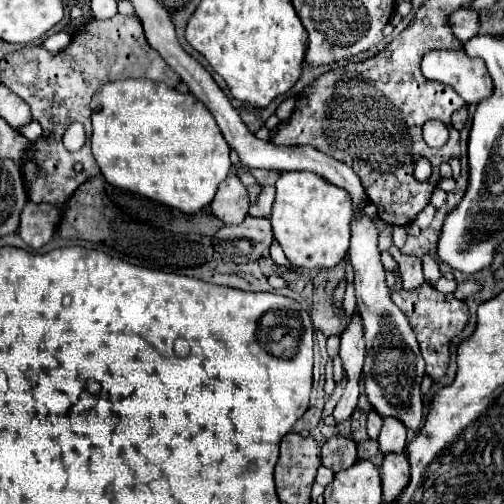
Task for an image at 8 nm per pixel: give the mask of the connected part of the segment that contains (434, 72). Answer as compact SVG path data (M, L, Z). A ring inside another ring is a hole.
M464 49L428 51L422 57L422 73L430 81L450 85L466 103L480 103L484 97L492 95L492 81L490 81L490 75L488 75L488 69L486 69L484 61L478 59L478 57L468 57Z

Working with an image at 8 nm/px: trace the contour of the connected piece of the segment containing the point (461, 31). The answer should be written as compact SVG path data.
M456 9L448 17L448 25L452 27L454 37L458 37L462 43L478 35L478 13L474 9Z

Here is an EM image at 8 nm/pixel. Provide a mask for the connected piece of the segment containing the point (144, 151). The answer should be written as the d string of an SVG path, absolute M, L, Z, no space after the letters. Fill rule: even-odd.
M148 79L112 81L94 93L92 103L92 155L114 187L138 193L182 213L198 213L210 205L218 185L230 173L230 147L224 141L212 113L194 95L178 93L166 83Z

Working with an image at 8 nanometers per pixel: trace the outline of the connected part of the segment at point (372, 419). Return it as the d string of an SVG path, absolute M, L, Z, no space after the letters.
M370 411L370 415L368 415L368 423L366 423L366 429L368 429L368 437L370 437L372 441L378 441L380 427L382 427L382 417L378 417L378 413Z

